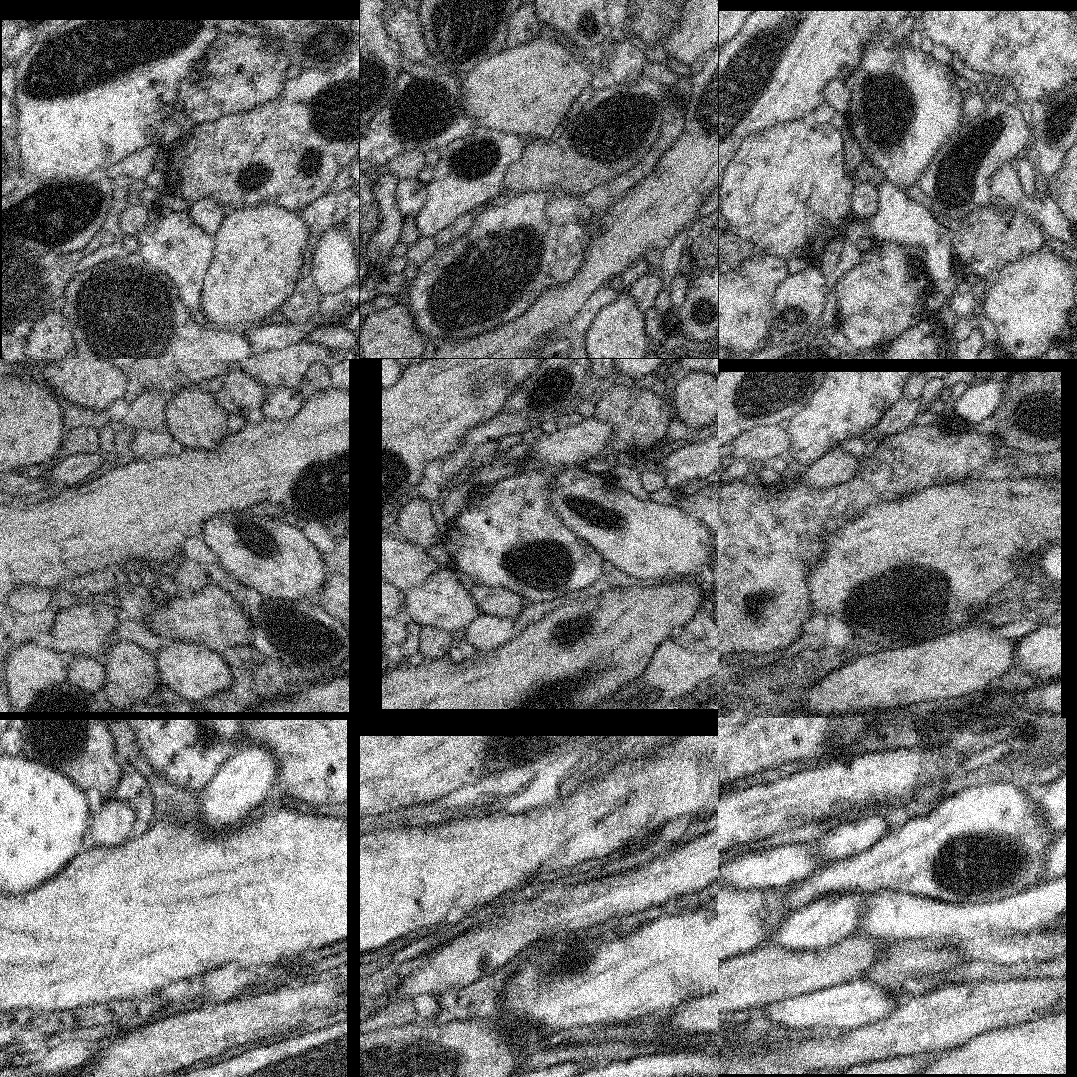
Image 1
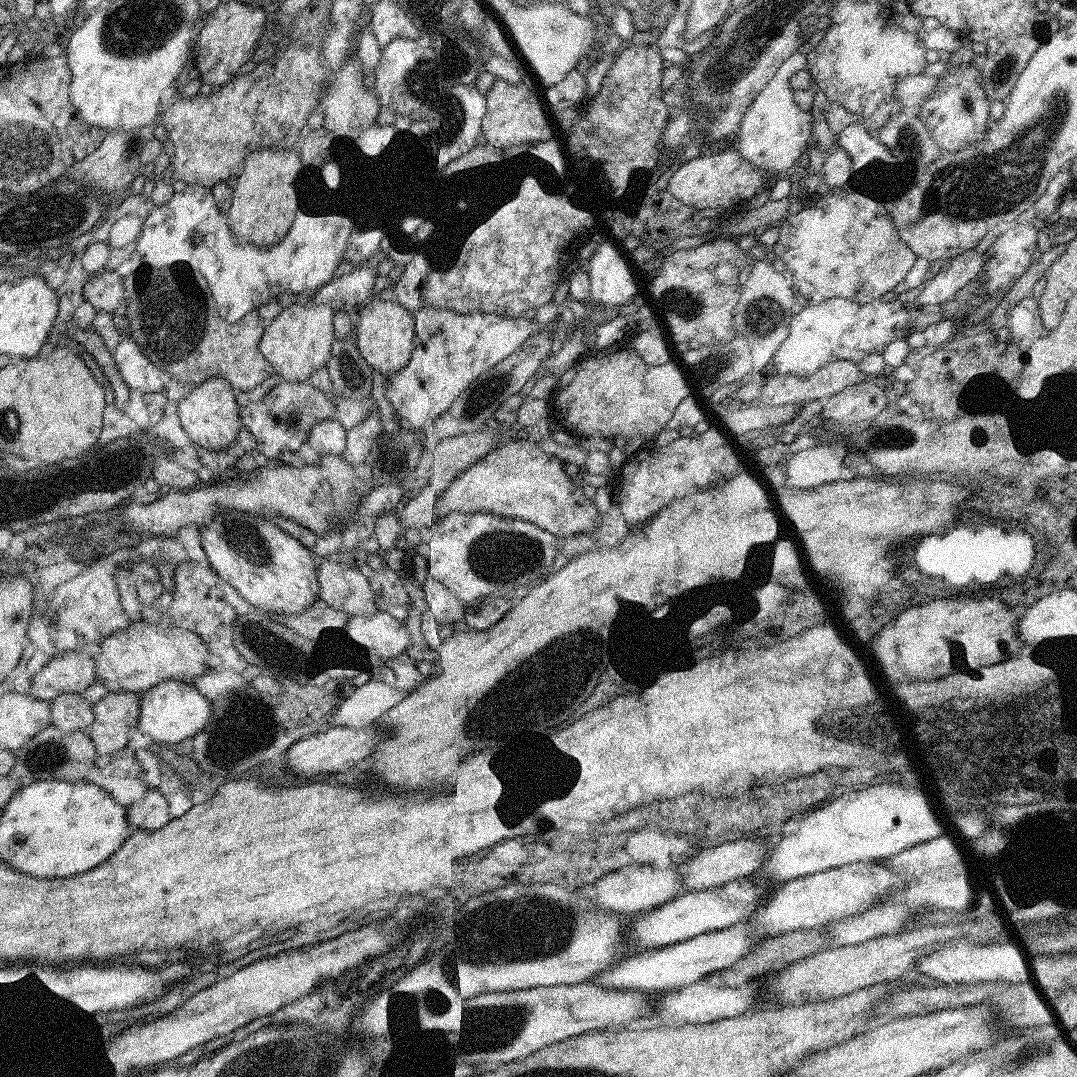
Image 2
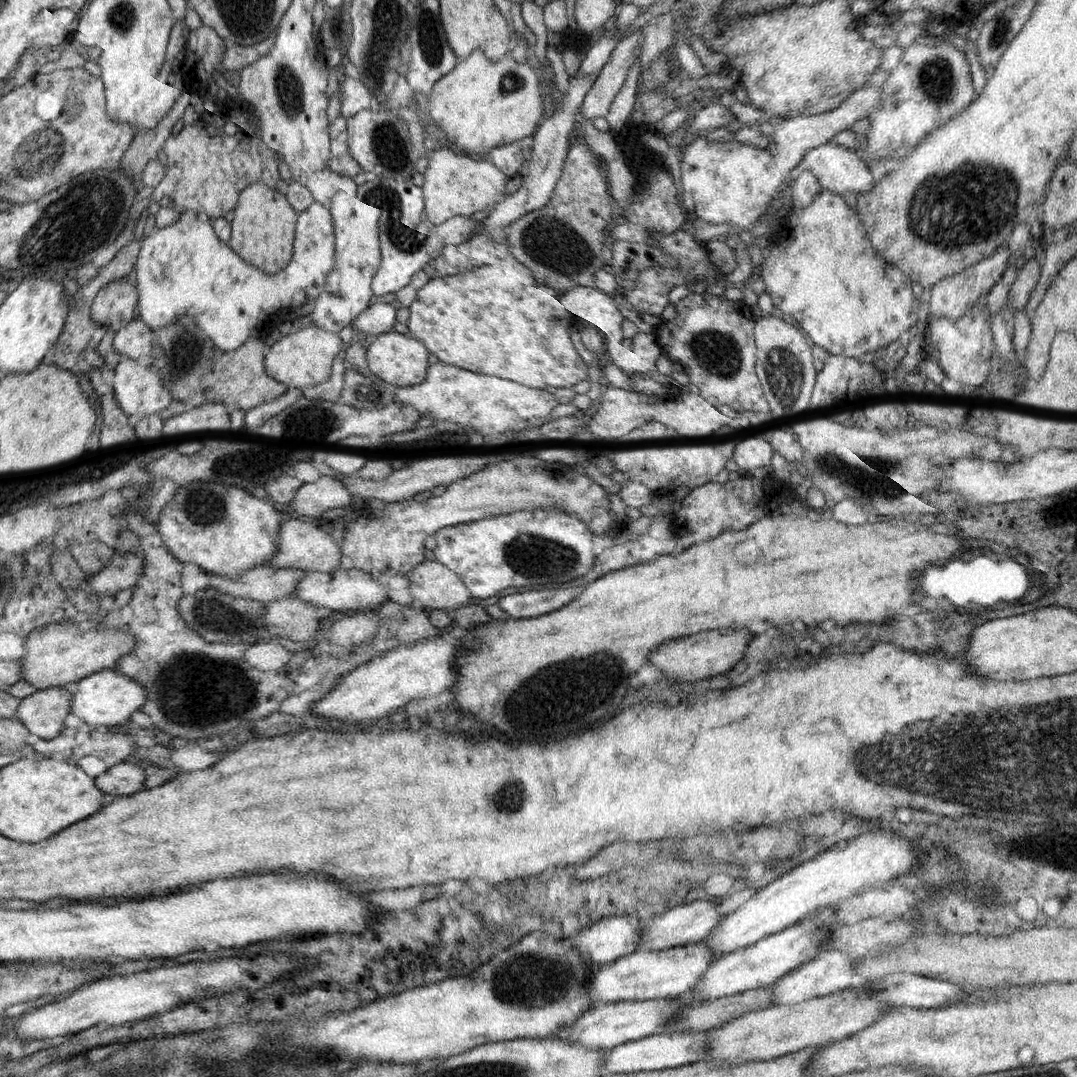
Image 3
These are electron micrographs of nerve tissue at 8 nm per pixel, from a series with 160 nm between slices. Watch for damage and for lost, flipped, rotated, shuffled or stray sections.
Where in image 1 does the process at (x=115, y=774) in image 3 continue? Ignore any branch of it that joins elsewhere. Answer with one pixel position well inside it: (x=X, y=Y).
(x=113, y=822)

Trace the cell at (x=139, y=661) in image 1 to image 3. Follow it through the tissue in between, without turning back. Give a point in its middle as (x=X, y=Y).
(x=43, y=713)

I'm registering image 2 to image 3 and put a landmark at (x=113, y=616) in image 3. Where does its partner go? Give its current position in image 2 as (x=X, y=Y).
(x=155, y=621)

